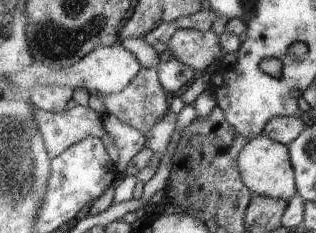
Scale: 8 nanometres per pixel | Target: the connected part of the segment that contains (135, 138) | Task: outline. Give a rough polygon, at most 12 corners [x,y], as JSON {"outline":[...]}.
{"outline":[[105,115],[105,129],[119,151],[123,176],[146,136],[116,116]]}

